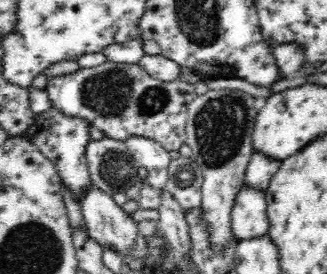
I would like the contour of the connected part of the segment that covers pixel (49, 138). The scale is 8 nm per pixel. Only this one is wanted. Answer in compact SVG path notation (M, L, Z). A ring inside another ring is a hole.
M54 107L44 113L37 113L33 119L32 125L29 125L20 136L31 142L31 145L34 145L49 161L54 162L62 186L65 186L69 194L80 202L94 186L85 157L86 145L91 140L88 134L91 126L82 118L68 117L57 112Z

